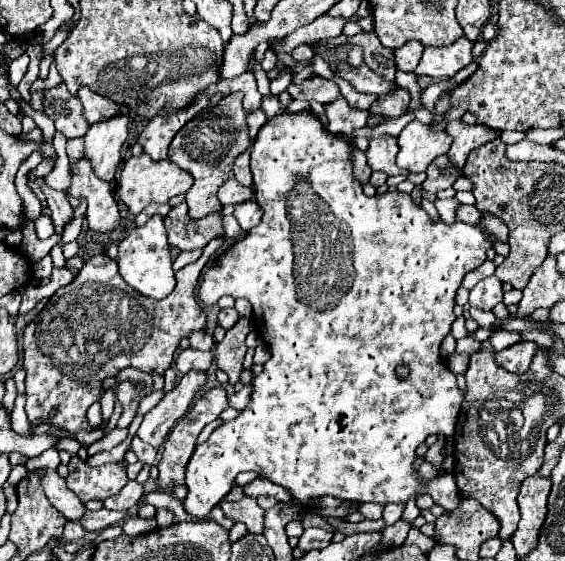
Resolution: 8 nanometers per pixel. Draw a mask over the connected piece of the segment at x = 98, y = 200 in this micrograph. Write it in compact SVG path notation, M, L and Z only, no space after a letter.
M81 159L75 167L71 167L71 187L67 189L73 197L87 199L87 223L93 231L111 233L121 217L117 201L111 195L111 185L101 181L87 159Z

